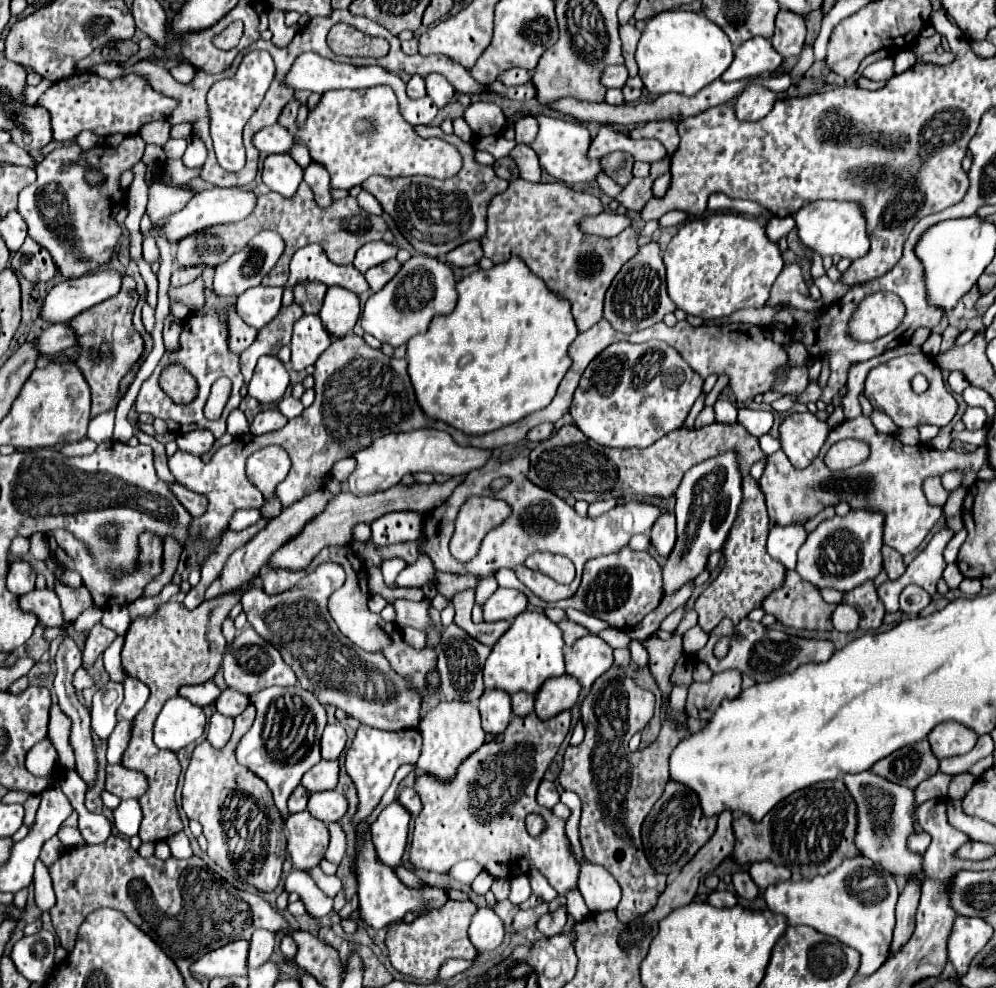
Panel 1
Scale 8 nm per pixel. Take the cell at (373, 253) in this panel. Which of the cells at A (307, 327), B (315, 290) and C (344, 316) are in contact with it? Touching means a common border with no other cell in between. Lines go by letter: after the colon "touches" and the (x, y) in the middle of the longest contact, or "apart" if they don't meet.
A: apart
B: apart
C: apart

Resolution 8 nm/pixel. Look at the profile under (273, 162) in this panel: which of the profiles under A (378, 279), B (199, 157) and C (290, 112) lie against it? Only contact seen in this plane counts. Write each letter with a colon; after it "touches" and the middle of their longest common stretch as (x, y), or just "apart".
A: apart
B: apart
C: apart

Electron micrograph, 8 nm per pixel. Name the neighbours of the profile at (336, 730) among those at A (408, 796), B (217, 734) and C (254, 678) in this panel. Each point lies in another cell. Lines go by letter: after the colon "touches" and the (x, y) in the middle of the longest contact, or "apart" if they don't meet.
A: apart
B: apart
C: apart

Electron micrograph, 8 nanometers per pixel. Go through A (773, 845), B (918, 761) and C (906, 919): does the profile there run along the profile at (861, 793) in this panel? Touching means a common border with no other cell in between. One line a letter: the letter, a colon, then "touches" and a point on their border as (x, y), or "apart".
A: touches (856, 815)
B: touches (891, 781)
C: touches (917, 878)

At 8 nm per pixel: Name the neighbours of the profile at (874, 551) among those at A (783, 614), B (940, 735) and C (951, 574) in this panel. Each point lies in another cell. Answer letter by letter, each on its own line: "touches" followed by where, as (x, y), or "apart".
A: touches (806, 580)
B: apart
C: apart

